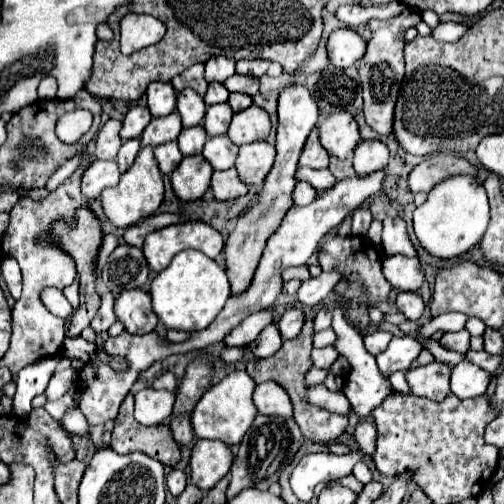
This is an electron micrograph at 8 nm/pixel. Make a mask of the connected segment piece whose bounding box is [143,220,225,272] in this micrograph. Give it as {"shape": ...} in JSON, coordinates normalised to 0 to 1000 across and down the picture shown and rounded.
{"shape":[[[383,437],[383,440],[359,440],[343,448],[327,448],[312,460],[300,460],[288,472],[284,504],[308,540],[323,540],[339,512],[371,492],[399,496],[407,508],[427,512],[446,488],[446,476],[435,456],[423,448]]]}

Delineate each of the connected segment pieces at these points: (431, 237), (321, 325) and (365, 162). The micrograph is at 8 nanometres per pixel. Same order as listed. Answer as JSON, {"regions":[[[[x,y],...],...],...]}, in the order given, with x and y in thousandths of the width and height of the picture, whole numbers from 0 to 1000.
{"regions":[[[[935,345],[883,353],[855,373],[847,397],[819,421],[819,452],[835,488],[867,512],[903,512],[954,480],[970,440],[970,401],[958,361]]],[[[633,611],[629,623],[625,623],[625,659],[633,655],[645,655],[657,647],[657,615],[649,611]]],[[[716,278],[700,302],[700,329],[712,349],[768,329],[772,298],[756,278]]]]}

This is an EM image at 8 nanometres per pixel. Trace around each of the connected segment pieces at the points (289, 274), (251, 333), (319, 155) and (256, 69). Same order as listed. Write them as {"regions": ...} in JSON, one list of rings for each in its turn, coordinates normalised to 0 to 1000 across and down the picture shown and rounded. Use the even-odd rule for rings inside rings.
{"regions":[[[[595,528],[577,530],[573,532],[573,536],[565,536],[565,540],[562,540],[562,552],[565,552],[565,556],[577,556],[577,552],[591,552],[597,558],[603,558],[617,552],[617,548],[607,528]]],[[[530,615],[502,621],[442,671],[442,683],[446,687],[478,687],[482,690],[482,687],[490,687],[494,679],[506,675],[518,655],[540,639],[540,623]]],[[[629,254],[613,266],[609,282],[605,282],[605,294],[597,302],[597,313],[593,313],[593,329],[605,333],[649,333],[653,329],[653,306],[649,298],[633,286],[633,270],[629,270]]],[[[498,115],[498,119],[474,119],[470,123],[470,143],[474,147],[498,147],[506,155],[518,155],[534,135],[534,119],[522,115]]]]}

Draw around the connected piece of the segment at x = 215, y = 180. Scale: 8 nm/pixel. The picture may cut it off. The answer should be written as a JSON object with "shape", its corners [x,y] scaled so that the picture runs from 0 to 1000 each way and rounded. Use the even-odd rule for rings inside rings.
{"shape":[[[466,333],[442,337],[442,341],[423,341],[419,353],[419,377],[431,397],[462,397],[474,389],[490,385],[490,365],[470,349]]]}

